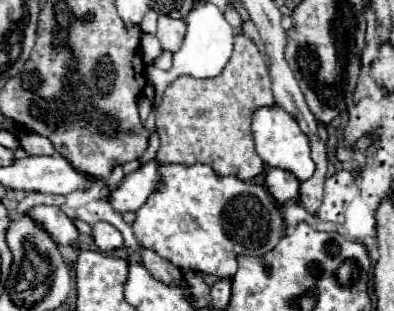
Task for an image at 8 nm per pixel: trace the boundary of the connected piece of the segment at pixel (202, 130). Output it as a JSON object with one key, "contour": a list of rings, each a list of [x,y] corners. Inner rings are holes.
{"contour":[[[236,36],[234,54],[218,78],[176,78],[166,88],[156,108],[156,130],[160,134],[156,160],[186,166],[200,162],[212,166],[218,176],[236,176],[244,182],[252,180],[264,170],[250,130],[250,118],[262,106],[274,106],[268,68],[256,44],[246,36]]]}

